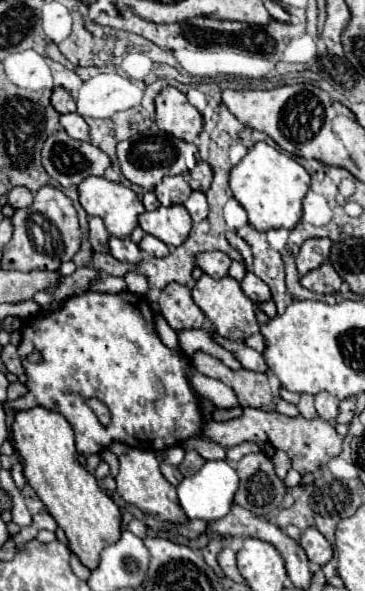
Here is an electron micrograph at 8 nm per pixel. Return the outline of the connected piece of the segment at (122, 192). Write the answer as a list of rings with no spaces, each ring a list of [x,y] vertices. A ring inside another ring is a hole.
[[[87,177],[81,185],[79,185],[79,201],[83,205],[83,209],[87,211],[87,215],[93,217],[101,217],[107,231],[115,237],[129,237],[131,231],[137,227],[137,217],[139,213],[145,211],[141,199],[125,185],[121,183],[113,183],[107,181],[105,177]]]

